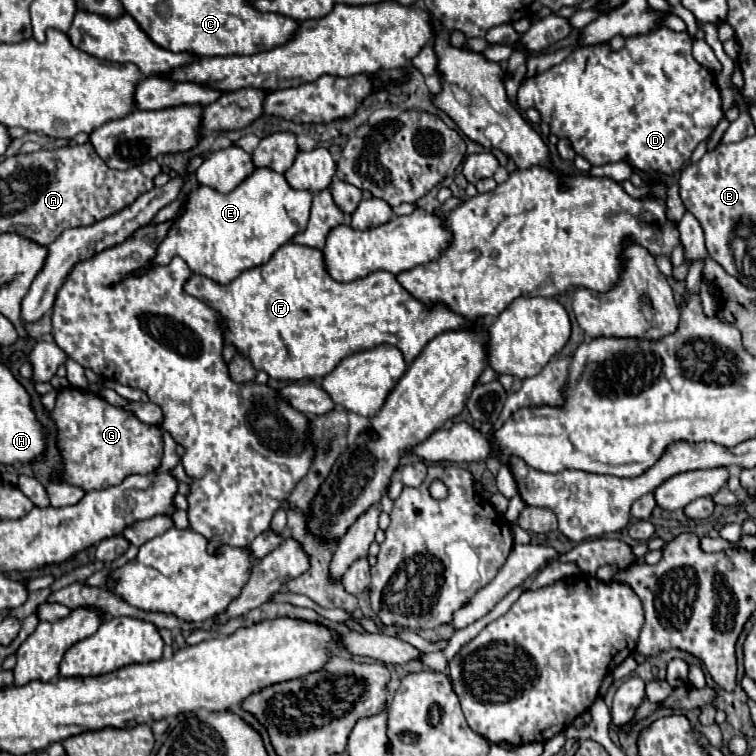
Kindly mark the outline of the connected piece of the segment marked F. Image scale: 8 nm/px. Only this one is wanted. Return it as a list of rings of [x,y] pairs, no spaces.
[[[298,243],[282,245],[266,265],[252,267],[240,273],[228,285],[218,285],[202,275],[192,275],[186,281],[184,291],[204,301],[206,305],[210,305],[222,315],[226,341],[240,351],[234,355],[234,359],[228,365],[232,379],[238,383],[252,381],[256,377],[256,369],[266,371],[272,379],[278,379],[278,381],[302,381],[310,377],[320,379],[328,375],[344,357],[364,349],[374,349],[380,345],[392,345],[400,349],[404,355],[404,361],[410,365],[426,347],[426,343],[432,341],[436,335],[444,331],[474,327],[474,321],[466,319],[460,313],[454,313],[442,303],[426,307],[422,301],[412,297],[398,283],[394,273],[388,273],[388,271],[374,271],[368,277],[362,277],[350,283],[338,283],[328,275],[322,251],[314,247],[298,245]]]

